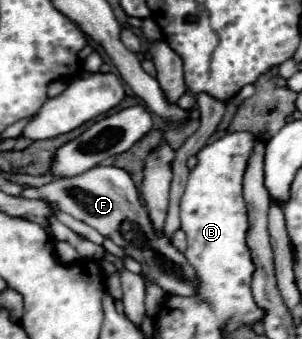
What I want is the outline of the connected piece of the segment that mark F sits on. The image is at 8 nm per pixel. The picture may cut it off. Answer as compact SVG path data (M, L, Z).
M96 166L72 178L56 178L38 188L22 188L20 196L28 200L54 202L60 210L68 212L76 220L84 220L102 236L110 238L114 244L124 248L128 256L140 262L148 280L158 284L162 290L180 296L188 296L192 294L192 290L196 290L196 272L192 270L192 266L188 266L184 254L178 252L162 232L154 230L146 208L140 204L138 190L126 170L116 166Z

